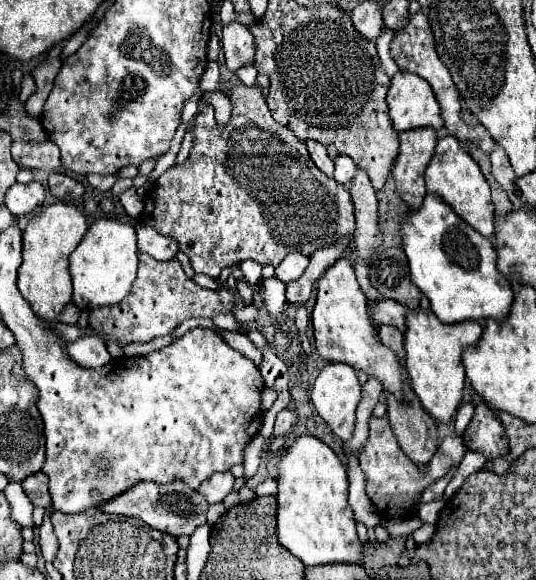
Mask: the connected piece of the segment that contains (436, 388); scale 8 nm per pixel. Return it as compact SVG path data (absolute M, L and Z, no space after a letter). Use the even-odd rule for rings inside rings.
M414 310L408 314L408 330L404 334L406 348L406 370L410 374L412 388L422 402L422 408L438 422L450 422L456 414L464 394L464 366L462 352L478 344L482 326L478 322L464 324L442 324L432 312Z

